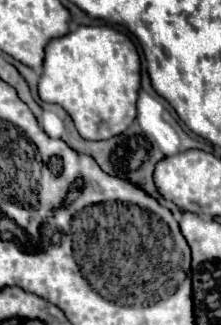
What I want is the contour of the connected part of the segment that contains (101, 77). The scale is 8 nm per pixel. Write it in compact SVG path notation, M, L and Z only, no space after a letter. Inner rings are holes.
M80 25L64 37L50 39L44 49L38 95L44 103L64 107L84 139L100 141L126 131L136 119L138 89L138 51L124 33L112 27Z

